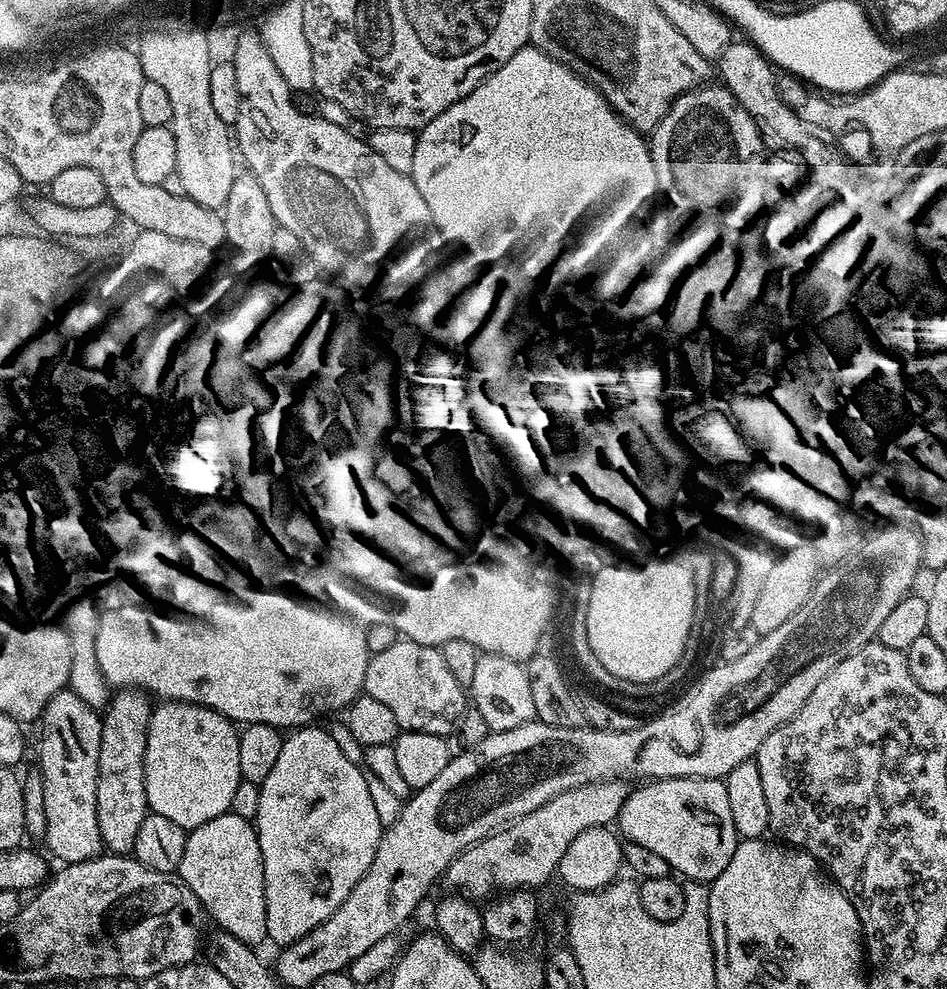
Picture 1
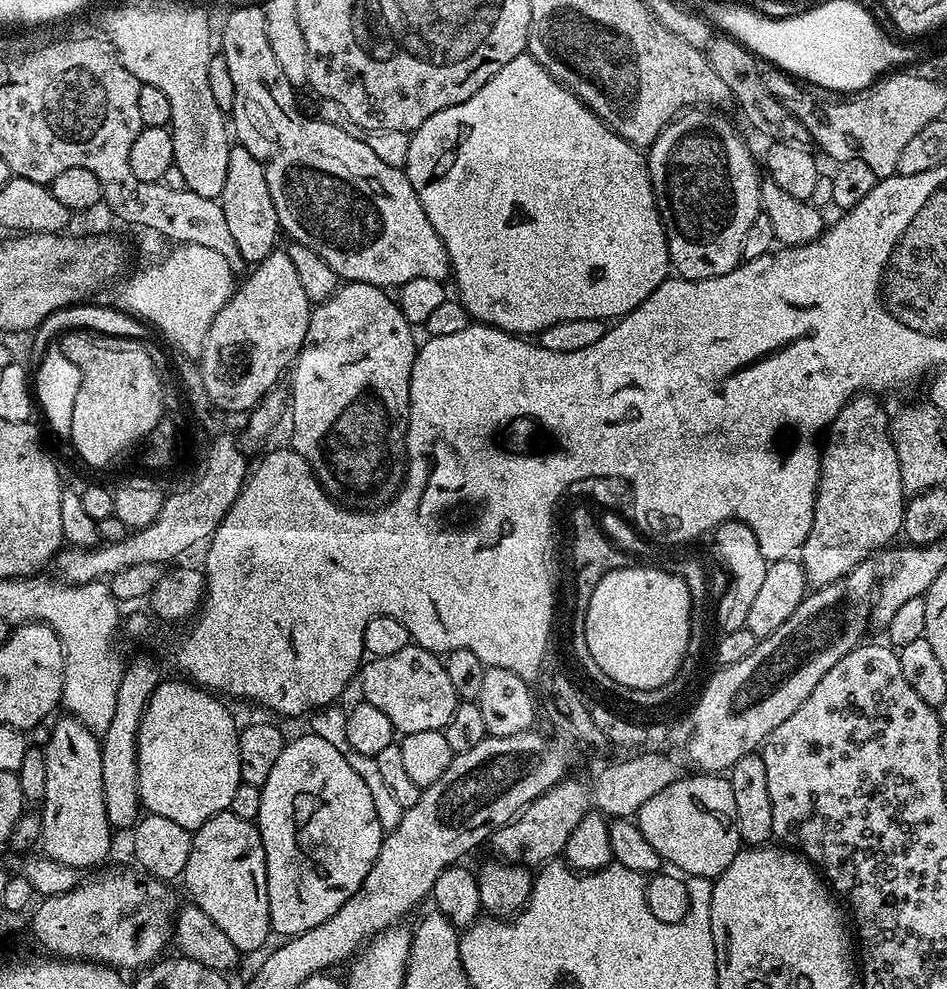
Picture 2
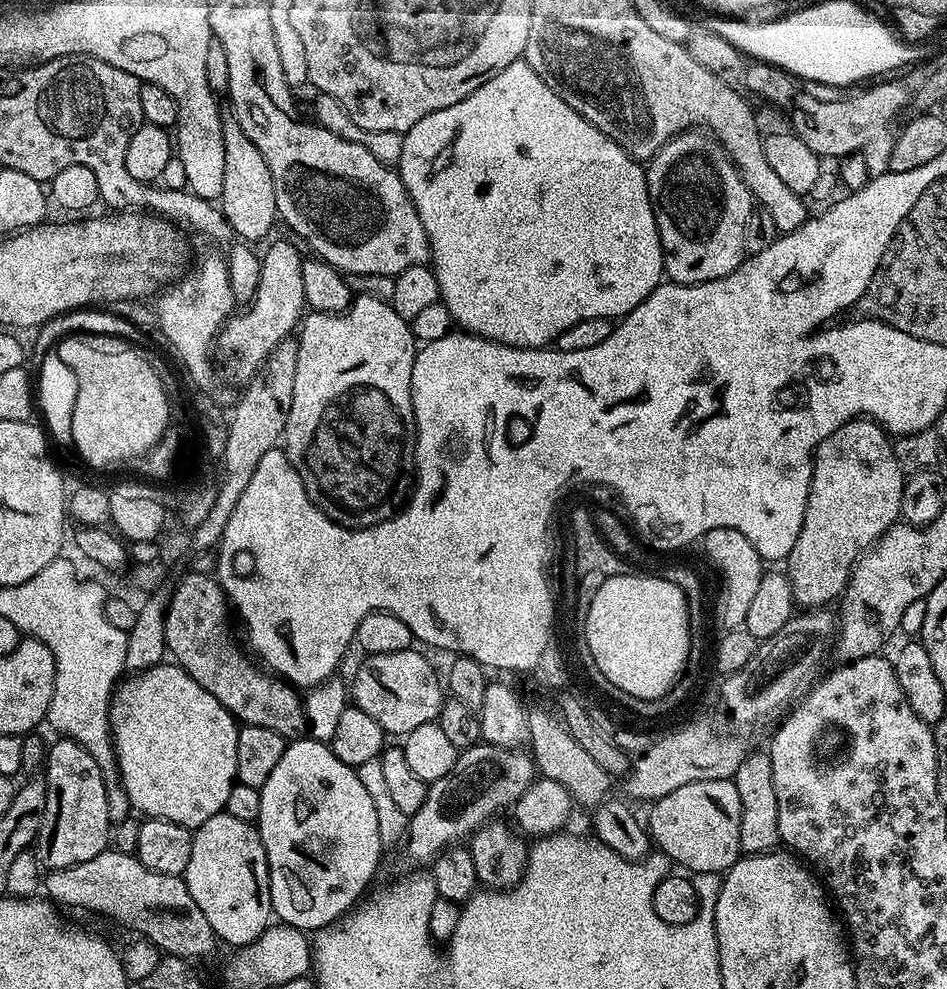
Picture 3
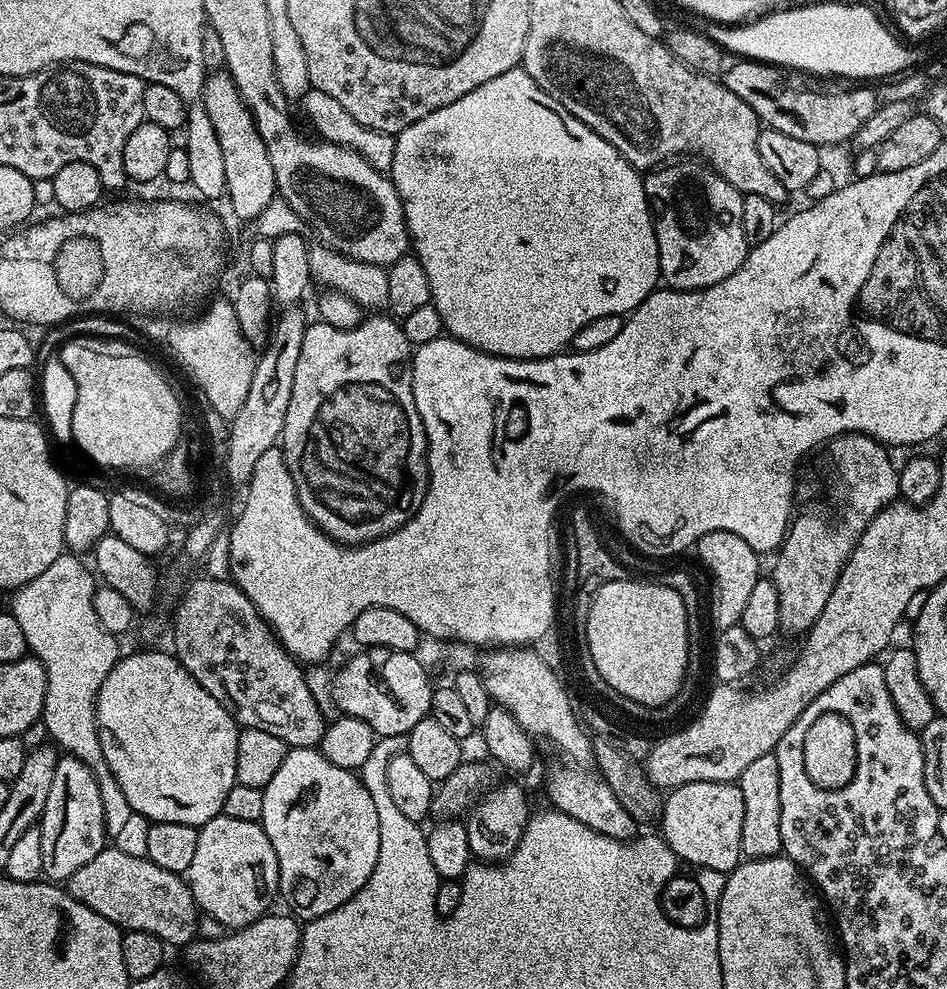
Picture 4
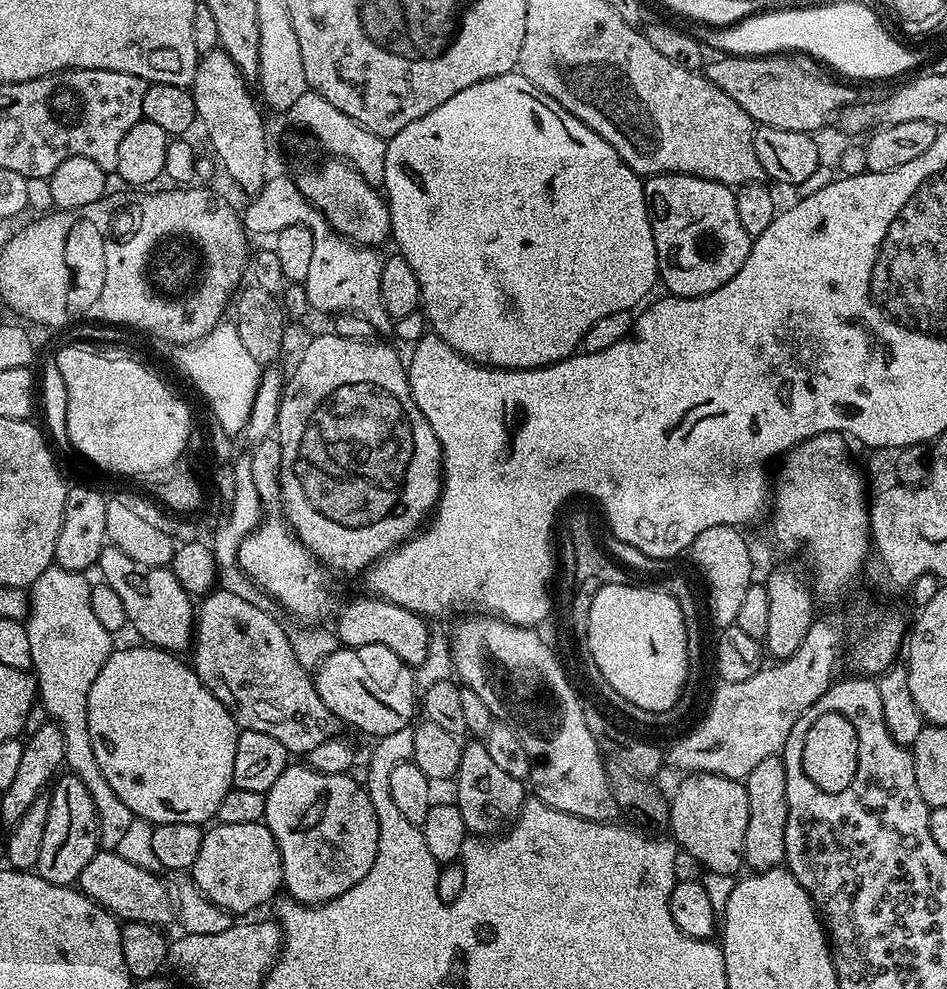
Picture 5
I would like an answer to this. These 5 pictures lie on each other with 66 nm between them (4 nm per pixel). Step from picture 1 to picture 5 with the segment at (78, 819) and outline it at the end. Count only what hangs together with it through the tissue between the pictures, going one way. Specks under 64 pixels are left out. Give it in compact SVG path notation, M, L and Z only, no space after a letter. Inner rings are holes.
M71 774L61 775L50 790L46 834L42 837L42 854L38 854L34 869L36 875L51 884L75 885L86 862L94 858L99 843L94 798L90 798L90 790L86 790L82 778Z

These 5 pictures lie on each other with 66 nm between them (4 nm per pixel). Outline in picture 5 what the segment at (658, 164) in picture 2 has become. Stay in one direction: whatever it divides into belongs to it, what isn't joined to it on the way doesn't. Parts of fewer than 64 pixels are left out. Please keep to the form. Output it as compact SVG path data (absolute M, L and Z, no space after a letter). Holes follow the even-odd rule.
M665 172L663 176L649 176L644 180L644 197L650 202L652 218L652 233L656 247L656 271L661 285L665 284L667 291L674 296L701 296L710 294L710 290L718 290L718 286L726 286L738 270L742 270L742 262L746 262L746 254L750 247L750 237L746 230L742 230L742 222L738 222L738 206L736 205L735 191L727 184L719 184L701 176L686 176L682 172Z

